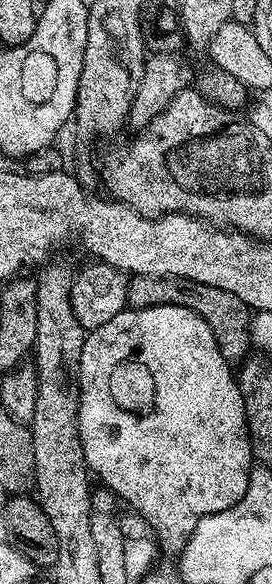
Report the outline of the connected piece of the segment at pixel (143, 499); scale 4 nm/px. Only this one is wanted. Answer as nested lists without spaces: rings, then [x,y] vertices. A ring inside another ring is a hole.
[[[152,305],[146,309],[126,307],[115,319],[107,319],[103,327],[92,330],[86,336],[81,348],[81,362],[77,372],[77,386],[81,389],[77,404],[77,426],[79,439],[83,443],[85,464],[101,480],[100,484],[108,488],[114,498],[126,501],[147,524],[153,528],[157,541],[173,555],[180,554],[189,536],[195,531],[199,519],[207,515],[215,515],[219,511],[227,511],[235,503],[239,503],[249,493],[249,478],[254,472],[255,458],[249,442],[249,425],[245,421],[245,408],[237,379],[230,362],[223,359],[219,351],[219,343],[215,335],[211,335],[211,327],[195,311],[182,305]]]

